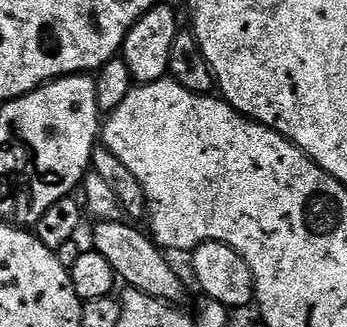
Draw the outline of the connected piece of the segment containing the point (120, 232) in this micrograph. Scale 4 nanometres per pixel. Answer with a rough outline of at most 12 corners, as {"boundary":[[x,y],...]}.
{"boundary":[[100,220],[91,245],[125,287],[180,304],[184,282],[143,229]]}

